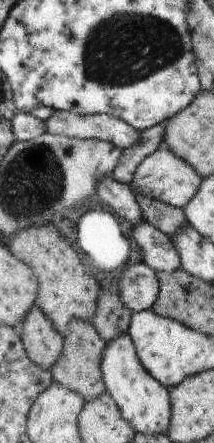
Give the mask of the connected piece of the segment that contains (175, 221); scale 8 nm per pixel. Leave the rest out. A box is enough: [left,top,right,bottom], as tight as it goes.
[132,189,188,238]

